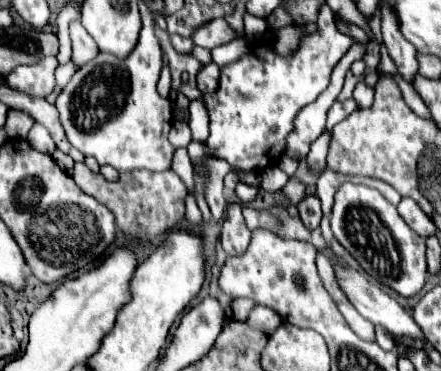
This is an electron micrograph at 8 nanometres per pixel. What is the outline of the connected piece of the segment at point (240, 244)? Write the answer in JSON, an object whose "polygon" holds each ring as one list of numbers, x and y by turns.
{"polygon":[[233,202,227,208,227,218,223,222,223,230,221,230,221,242,223,242,223,250,227,256,241,256,251,240,251,232,243,220,241,214,241,204]]}

